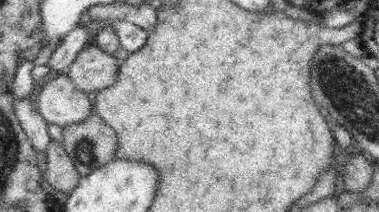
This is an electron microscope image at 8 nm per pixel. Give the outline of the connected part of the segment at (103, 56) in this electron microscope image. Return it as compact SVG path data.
M91 43L82 49L65 73L83 92L99 92L114 84L119 63L116 57Z

